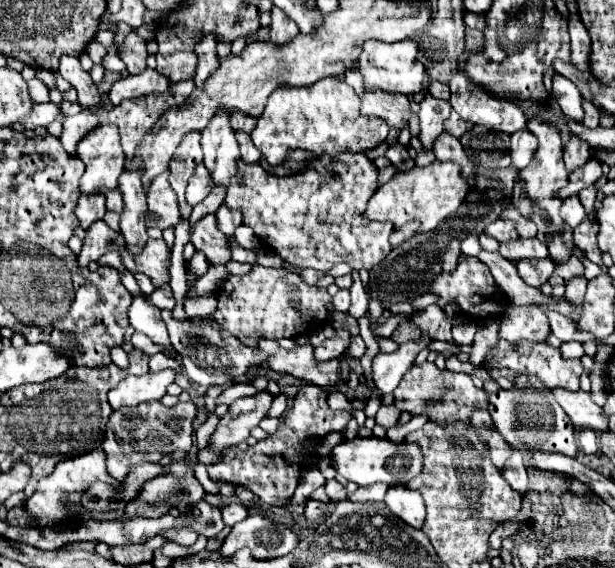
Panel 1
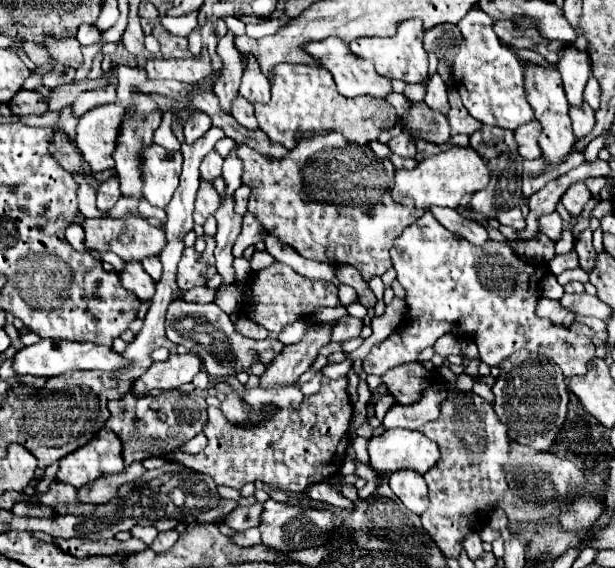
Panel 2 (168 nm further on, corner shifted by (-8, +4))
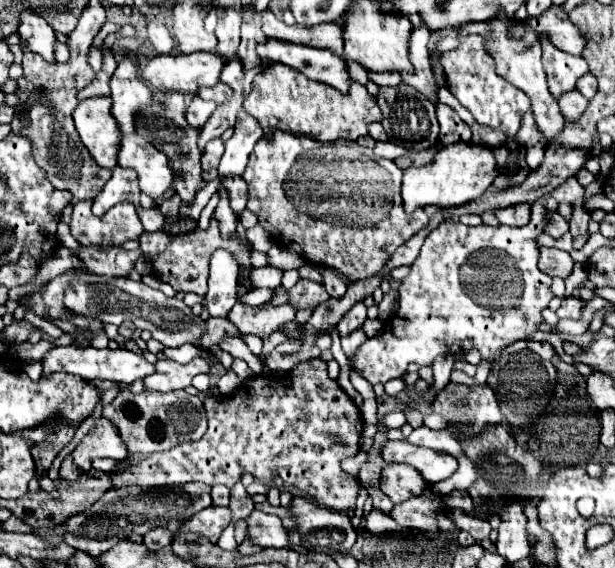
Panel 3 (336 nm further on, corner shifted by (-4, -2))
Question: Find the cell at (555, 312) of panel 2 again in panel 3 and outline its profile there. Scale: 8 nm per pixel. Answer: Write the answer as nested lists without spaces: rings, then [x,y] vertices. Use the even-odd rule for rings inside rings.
[[[563,298],[563,304],[561,308],[557,310],[557,316],[559,318],[573,318],[573,320],[579,320],[581,318],[581,300],[579,298]]]

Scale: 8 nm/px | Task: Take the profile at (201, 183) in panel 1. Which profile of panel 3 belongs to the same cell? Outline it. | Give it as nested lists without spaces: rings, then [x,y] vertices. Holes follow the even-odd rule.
[[[213,138],[211,142],[207,142],[207,146],[203,148],[203,158],[201,158],[201,166],[203,166],[203,170],[217,168],[217,162],[221,160],[223,150],[225,150],[225,144],[223,144],[221,138]]]

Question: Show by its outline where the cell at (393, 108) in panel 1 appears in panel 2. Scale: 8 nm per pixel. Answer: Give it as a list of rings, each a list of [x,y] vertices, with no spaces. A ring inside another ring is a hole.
[[[329,38],[329,40],[321,40],[321,42],[313,42],[313,44],[305,44],[305,50],[311,52],[313,58],[317,58],[335,78],[337,82],[337,90],[347,96],[347,98],[355,98],[355,96],[375,96],[375,98],[387,98],[393,88],[391,88],[391,80],[381,76],[375,68],[373,62],[369,60],[361,60],[359,56],[353,56],[353,52],[349,50],[347,44],[341,44],[341,40],[337,38]]]

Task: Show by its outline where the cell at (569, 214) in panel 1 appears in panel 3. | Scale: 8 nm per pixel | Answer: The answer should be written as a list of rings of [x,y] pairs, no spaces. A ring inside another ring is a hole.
[[[573,176],[573,178],[567,178],[563,184],[559,184],[553,192],[551,192],[551,196],[555,198],[555,200],[567,200],[567,202],[575,202],[575,200],[579,200],[579,198],[583,198],[585,196],[585,188],[577,182],[577,178]]]

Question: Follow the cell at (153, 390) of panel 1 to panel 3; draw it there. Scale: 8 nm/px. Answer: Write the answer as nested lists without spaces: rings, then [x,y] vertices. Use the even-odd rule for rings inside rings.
[[[193,358],[189,364],[179,364],[171,359],[159,359],[155,364],[157,372],[145,378],[145,388],[147,390],[161,390],[161,392],[171,392],[179,388],[191,386],[193,376],[197,374],[209,374],[211,366],[203,358]]]

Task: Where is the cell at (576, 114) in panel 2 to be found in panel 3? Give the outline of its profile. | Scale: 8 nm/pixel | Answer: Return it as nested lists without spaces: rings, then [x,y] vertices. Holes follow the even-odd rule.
[[[569,90],[569,92],[561,94],[561,98],[559,98],[559,108],[561,108],[565,120],[573,122],[573,120],[577,120],[577,118],[585,112],[585,108],[587,108],[587,98],[585,98],[579,90]]]

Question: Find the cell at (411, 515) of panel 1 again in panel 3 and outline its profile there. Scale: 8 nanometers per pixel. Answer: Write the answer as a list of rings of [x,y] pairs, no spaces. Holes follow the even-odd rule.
[[[387,464],[381,472],[381,490],[393,504],[401,504],[411,496],[421,496],[427,486],[421,474],[407,464]]]

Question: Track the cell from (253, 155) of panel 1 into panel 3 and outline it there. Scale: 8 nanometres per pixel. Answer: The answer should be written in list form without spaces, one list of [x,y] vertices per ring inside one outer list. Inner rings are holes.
[[[217,82],[213,88],[199,88],[197,96],[201,96],[203,100],[213,100],[213,102],[221,104],[229,98],[229,88],[223,82]]]

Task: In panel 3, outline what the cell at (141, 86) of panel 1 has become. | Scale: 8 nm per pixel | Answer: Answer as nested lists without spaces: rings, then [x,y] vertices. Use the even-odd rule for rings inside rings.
[[[217,52],[155,56],[143,68],[143,80],[151,88],[195,94],[199,86],[217,84],[223,66],[225,60]]]

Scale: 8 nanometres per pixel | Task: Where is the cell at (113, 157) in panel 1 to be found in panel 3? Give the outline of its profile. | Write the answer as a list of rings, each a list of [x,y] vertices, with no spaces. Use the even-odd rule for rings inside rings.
[[[109,96],[87,98],[73,110],[73,120],[85,148],[103,168],[117,166],[117,150],[121,140],[119,126],[111,114],[111,104],[113,102]]]

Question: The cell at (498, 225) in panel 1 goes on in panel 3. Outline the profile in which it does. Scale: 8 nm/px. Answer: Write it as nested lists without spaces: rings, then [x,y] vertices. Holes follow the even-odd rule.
[[[515,204],[515,206],[507,206],[507,208],[499,208],[499,210],[495,210],[495,216],[499,218],[501,224],[525,226],[531,216],[531,204]]]

